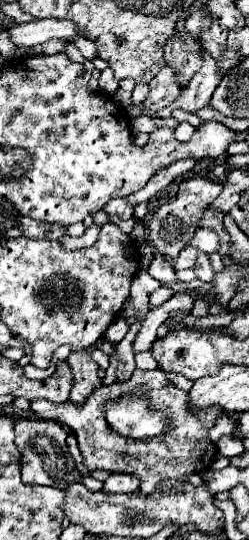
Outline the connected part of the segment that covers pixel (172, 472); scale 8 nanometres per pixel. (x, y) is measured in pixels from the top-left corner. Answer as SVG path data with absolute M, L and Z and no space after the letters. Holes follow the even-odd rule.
M136 369L128 383L114 383L110 387L102 385L96 393L92 393L86 399L86 405L82 407L72 405L72 401L50 403L46 399L34 399L30 401L30 405L32 405L32 413L38 415L40 419L52 419L52 421L64 423L64 427L68 427L68 431L76 435L80 451L82 451L84 467L106 469L110 473L136 475L142 481L140 491L146 495L154 493L156 485L162 479L186 481L186 477L192 473L204 473L204 467L208 469L218 455L216 445L208 439L208 429L220 417L222 409L214 405L212 409L204 409L204 413L192 413L192 409L188 409L188 393L172 385L160 369L154 369L154 371ZM142 385L146 387L144 395L150 399L150 409L154 411L160 409L162 413L168 413L168 417L172 417L172 429L168 433L162 433L160 437L148 437L148 439L136 441L130 437L122 437L110 429L104 407L108 401L120 401L120 395L132 395Z

